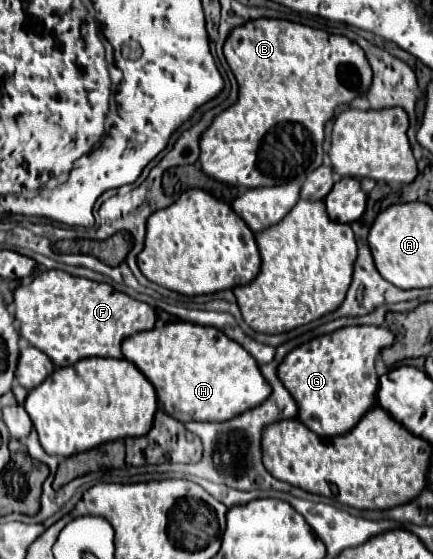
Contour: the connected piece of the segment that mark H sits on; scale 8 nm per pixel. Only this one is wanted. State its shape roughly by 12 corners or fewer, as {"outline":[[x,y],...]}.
{"outline":[[171,322],[123,342],[169,416],[225,422],[271,396],[221,330]]}

